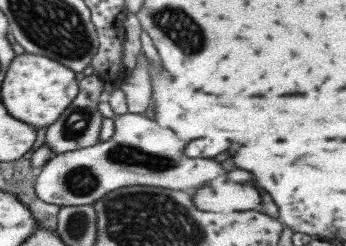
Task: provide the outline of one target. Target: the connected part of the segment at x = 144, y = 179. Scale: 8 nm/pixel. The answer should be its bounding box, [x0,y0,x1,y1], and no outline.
[34,114,234,207]

